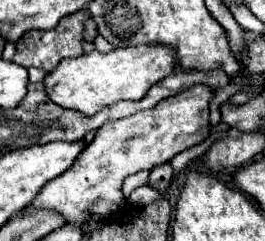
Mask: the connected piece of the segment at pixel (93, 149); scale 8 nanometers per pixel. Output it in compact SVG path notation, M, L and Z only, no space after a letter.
M195 85L179 95L163 99L157 107L139 111L131 117L109 121L97 129L95 139L85 147L77 161L59 177L43 185L37 197L19 211L25 215L35 209L57 211L67 223L83 225L87 215L107 217L117 213L125 205L121 193L123 179L137 171L151 171L153 167L167 163L173 155L205 141L209 137L209 99L213 91L205 85Z

